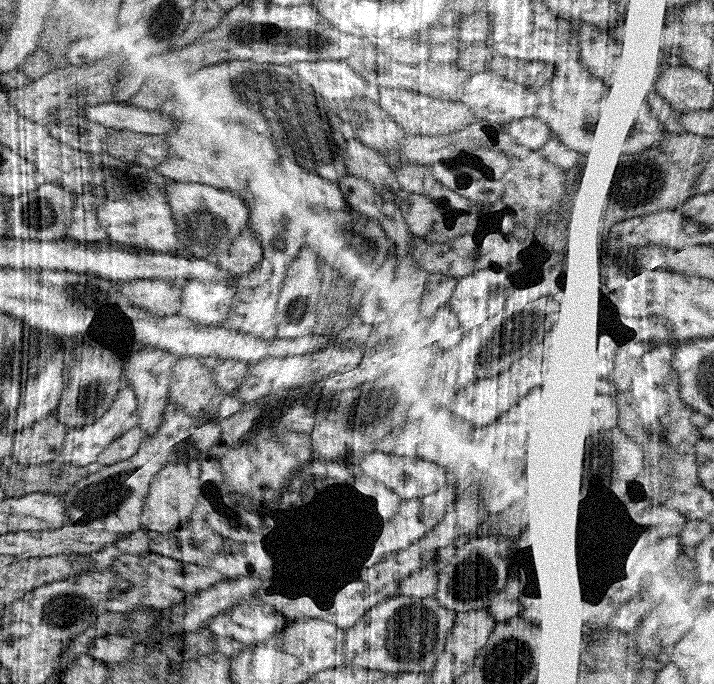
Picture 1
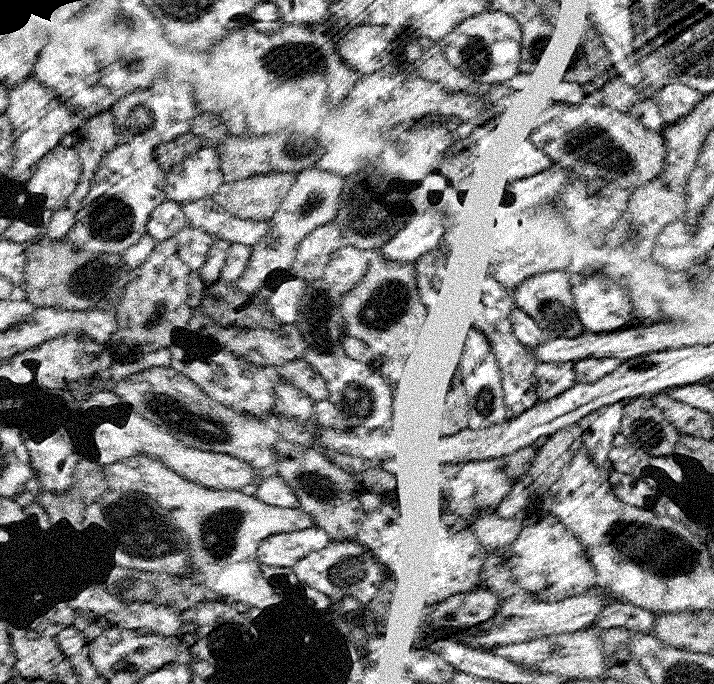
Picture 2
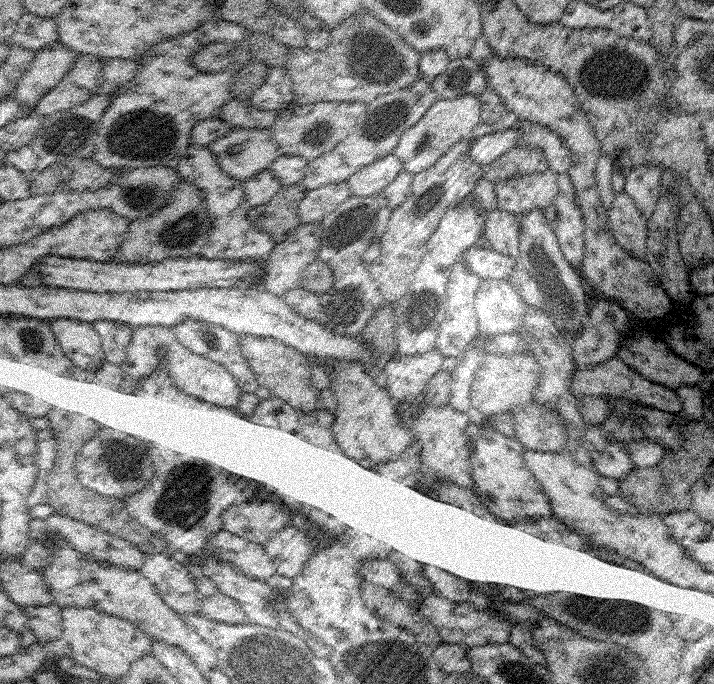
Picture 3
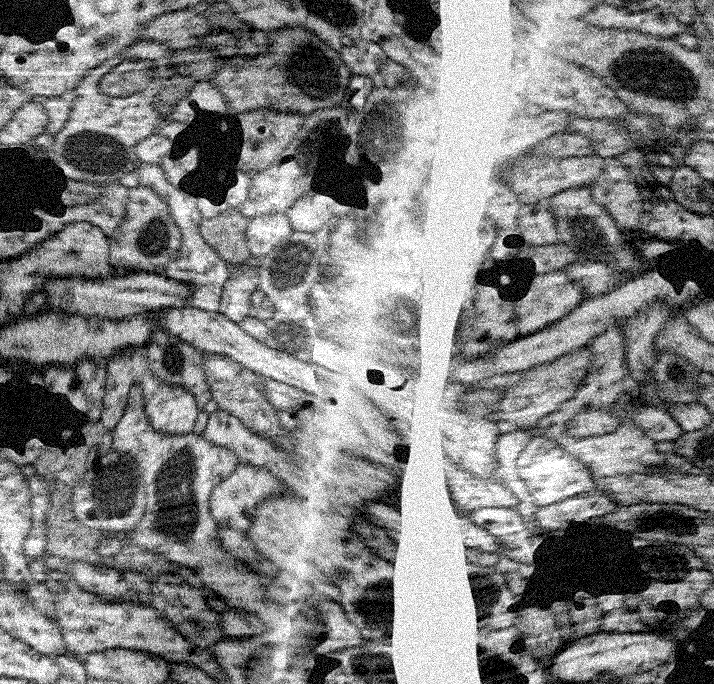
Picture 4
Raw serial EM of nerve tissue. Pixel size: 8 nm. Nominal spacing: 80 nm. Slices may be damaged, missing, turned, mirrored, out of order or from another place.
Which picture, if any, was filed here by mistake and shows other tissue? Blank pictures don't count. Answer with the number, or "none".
none

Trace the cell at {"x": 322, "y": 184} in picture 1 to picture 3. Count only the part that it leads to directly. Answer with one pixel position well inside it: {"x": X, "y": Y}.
{"x": 486, "y": 149}

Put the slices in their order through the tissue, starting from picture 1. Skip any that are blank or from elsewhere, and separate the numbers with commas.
1, 2, 4, 3

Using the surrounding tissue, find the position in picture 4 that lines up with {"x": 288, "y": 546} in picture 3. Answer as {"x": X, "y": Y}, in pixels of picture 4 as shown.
{"x": 275, "y": 528}

